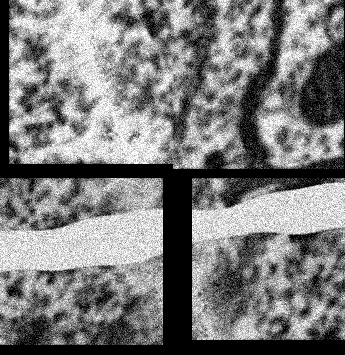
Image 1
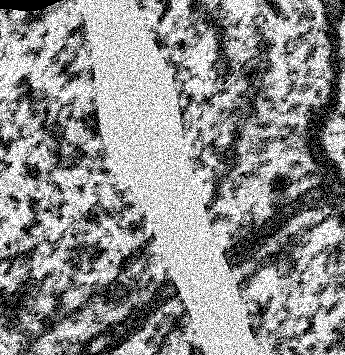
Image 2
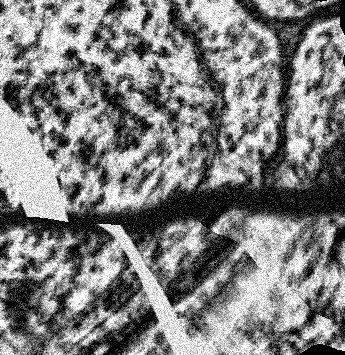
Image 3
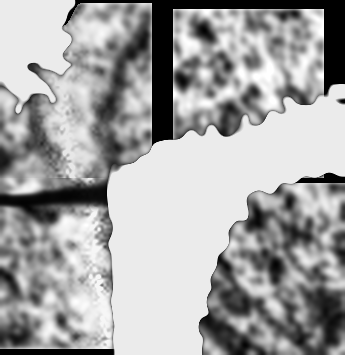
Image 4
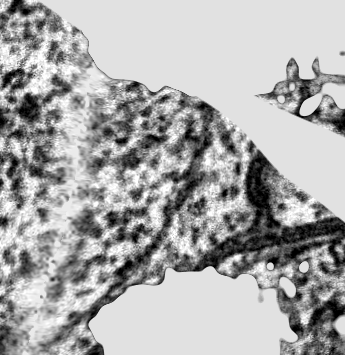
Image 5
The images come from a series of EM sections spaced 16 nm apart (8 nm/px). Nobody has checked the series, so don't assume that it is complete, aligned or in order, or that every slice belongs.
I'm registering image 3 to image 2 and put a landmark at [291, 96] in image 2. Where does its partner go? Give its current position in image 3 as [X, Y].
[245, 137]

